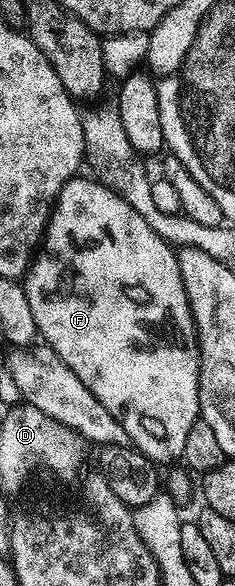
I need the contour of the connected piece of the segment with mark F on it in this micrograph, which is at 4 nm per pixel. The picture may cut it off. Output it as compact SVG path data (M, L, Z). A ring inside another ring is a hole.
M78 175L72 177L59 191L57 202L53 204L53 213L49 217L49 226L45 229L43 248L34 256L24 278L27 303L31 303L31 311L35 314L35 327L40 340L48 345L51 351L59 355L63 361L79 377L87 390L91 391L99 402L103 403L111 415L127 431L132 448L155 463L178 460L183 447L187 443L187 435L191 427L199 420L199 363L201 352L197 346L197 328L191 315L191 307L187 303L187 291L183 287L183 277L179 275L179 265L174 246L164 241L154 229L127 203L116 189L108 189L101 181L92 181L89 177Z

